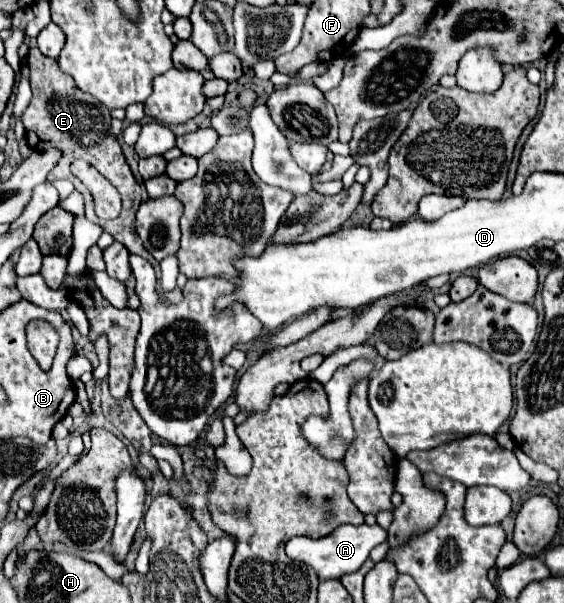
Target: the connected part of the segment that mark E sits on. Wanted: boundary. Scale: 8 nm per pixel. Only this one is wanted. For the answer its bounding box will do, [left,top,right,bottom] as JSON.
[20,44,161,281]

